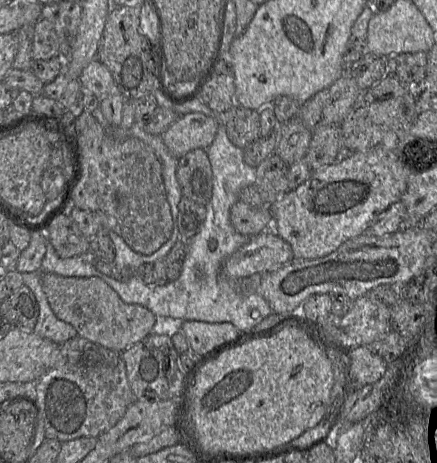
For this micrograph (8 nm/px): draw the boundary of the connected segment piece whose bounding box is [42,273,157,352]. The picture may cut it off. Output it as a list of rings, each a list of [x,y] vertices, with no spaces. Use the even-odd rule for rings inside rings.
[[[43,273],[42,288],[59,320],[72,325],[78,336],[105,348],[123,352],[154,332],[157,317],[149,309],[138,304],[126,304],[113,288],[98,277]]]

